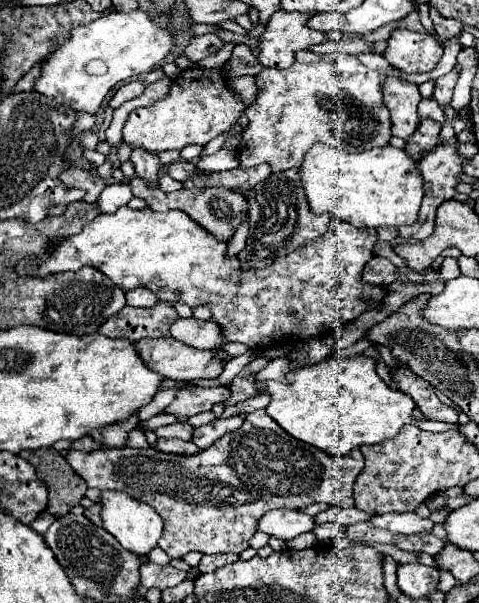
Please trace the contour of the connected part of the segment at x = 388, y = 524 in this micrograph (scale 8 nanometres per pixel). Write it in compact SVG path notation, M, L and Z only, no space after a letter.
M433 512L431 518L419 518L417 514L381 514L381 516L371 516L367 520L369 524L373 522L375 528L385 528L395 534L421 534L421 532L431 532L435 522L445 522L443 512Z

